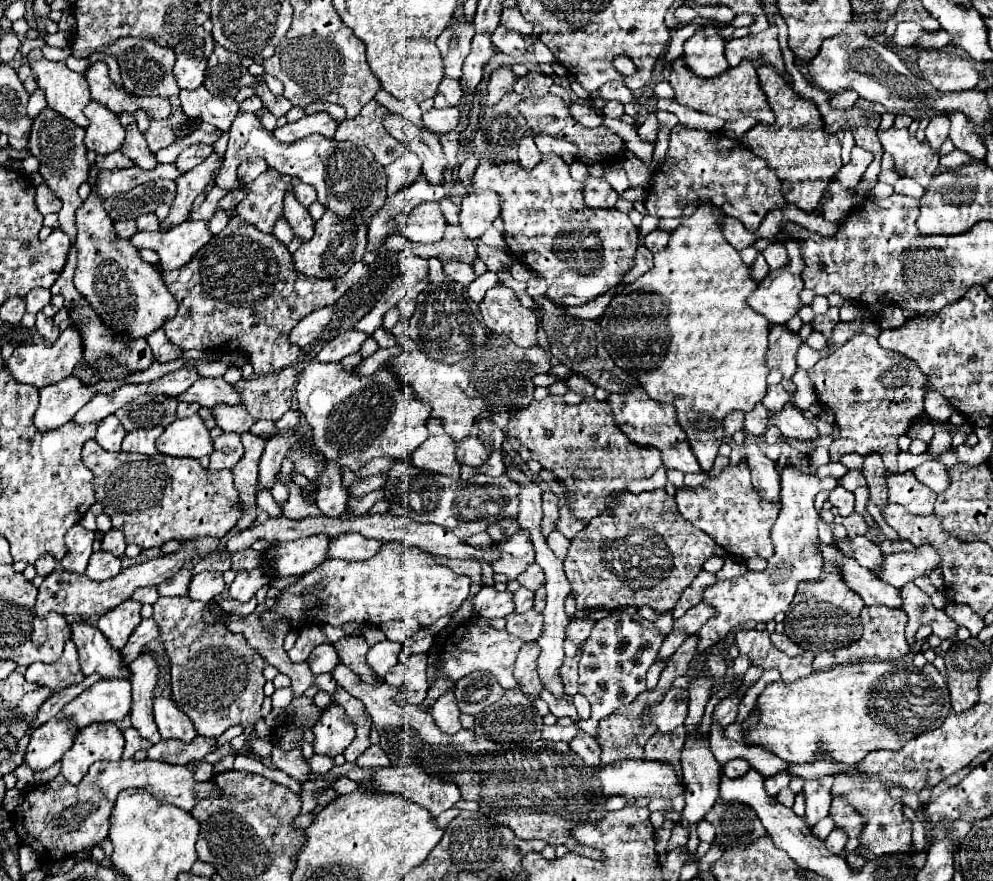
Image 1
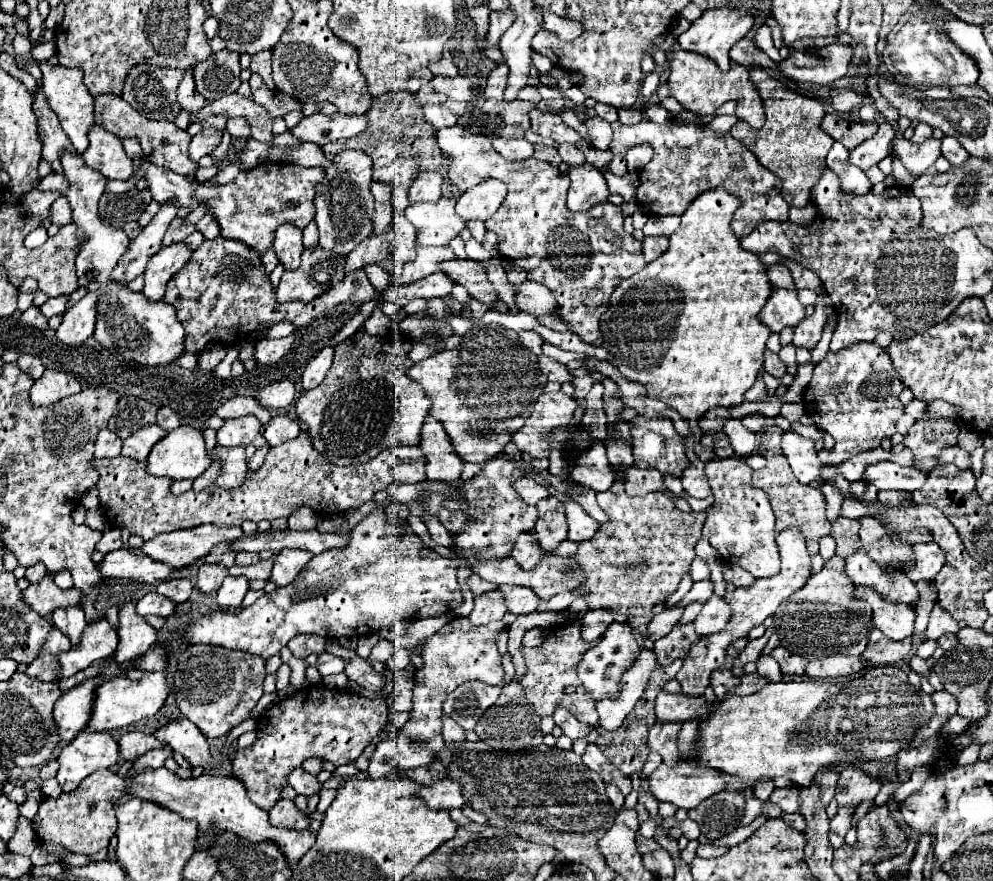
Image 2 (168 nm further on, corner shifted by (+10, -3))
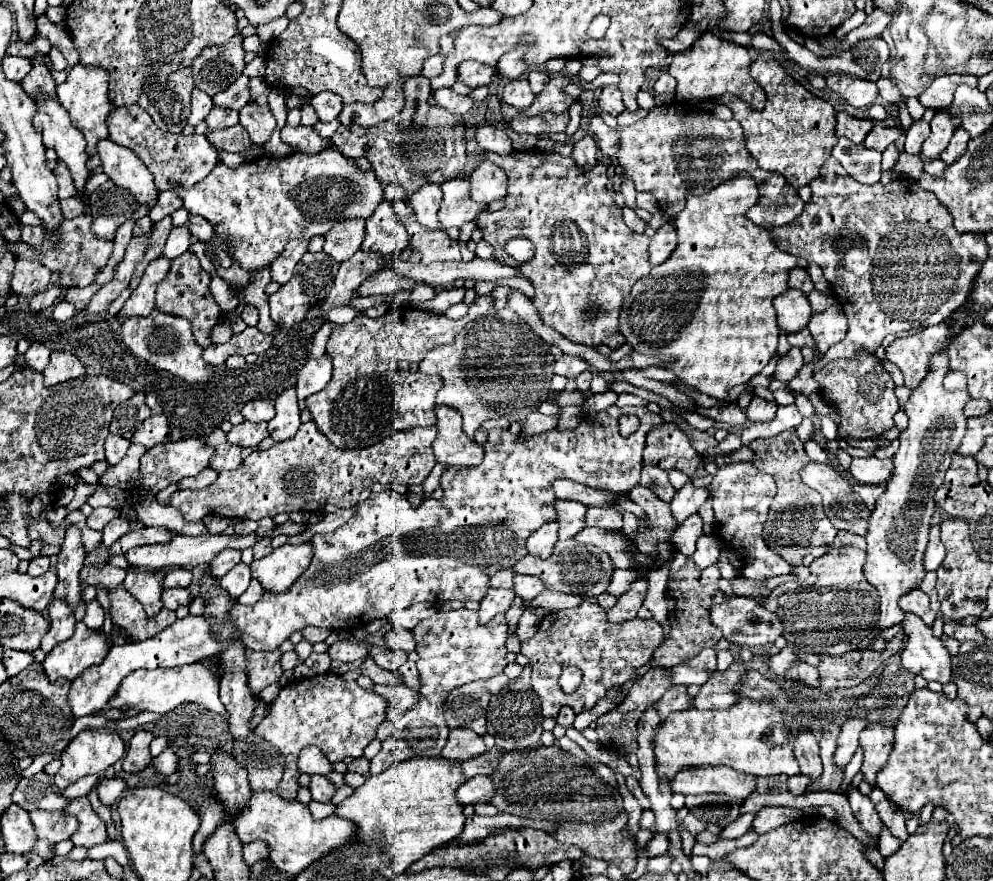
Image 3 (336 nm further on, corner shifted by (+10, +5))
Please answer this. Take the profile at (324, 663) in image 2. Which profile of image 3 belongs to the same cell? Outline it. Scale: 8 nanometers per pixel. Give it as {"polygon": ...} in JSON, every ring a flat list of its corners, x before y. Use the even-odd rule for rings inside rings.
{"polygon":[[340,641,340,643,334,643,332,647,328,647,328,655,330,655,330,659,338,659,338,661,358,661,358,659,366,657,368,651,362,645]]}

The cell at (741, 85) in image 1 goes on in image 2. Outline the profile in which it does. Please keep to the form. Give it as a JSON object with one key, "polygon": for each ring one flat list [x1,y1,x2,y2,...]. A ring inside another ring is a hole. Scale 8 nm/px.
{"polygon":[[672,51,670,55,670,77,668,77,668,85,672,89,672,97,676,97,684,109,696,113,696,115,712,115,716,113,716,109,726,103,726,101,736,101,736,117,746,119,752,123,752,127,760,129,766,121,764,117,764,107,762,107,762,99,758,95,756,85,748,79,748,69,740,63,730,63,730,69,726,73,722,73,718,69,718,65,704,55,698,53,690,53,690,51]]}

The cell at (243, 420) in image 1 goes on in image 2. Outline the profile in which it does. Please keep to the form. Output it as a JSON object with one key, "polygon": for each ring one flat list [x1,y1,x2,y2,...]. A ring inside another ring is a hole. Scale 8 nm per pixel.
{"polygon":[[252,415,240,417,240,419,228,419,222,429,218,429,218,445,236,447,236,445,254,445,262,447,264,437,260,435,260,421]]}

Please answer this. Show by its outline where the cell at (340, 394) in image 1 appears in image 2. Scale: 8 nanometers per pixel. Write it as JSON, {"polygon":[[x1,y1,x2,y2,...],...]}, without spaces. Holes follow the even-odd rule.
{"polygon":[[398,327,388,329,386,335,370,335,366,331,356,331,336,347,334,363,328,371,328,377,316,389,312,389,312,393,302,393,298,397,298,419,306,423,314,449,322,453,330,463,354,465,356,461,370,461,390,447,420,443,422,425,430,413,430,399,420,385,408,379,408,369,414,365,408,359,412,345,414,341]]}

